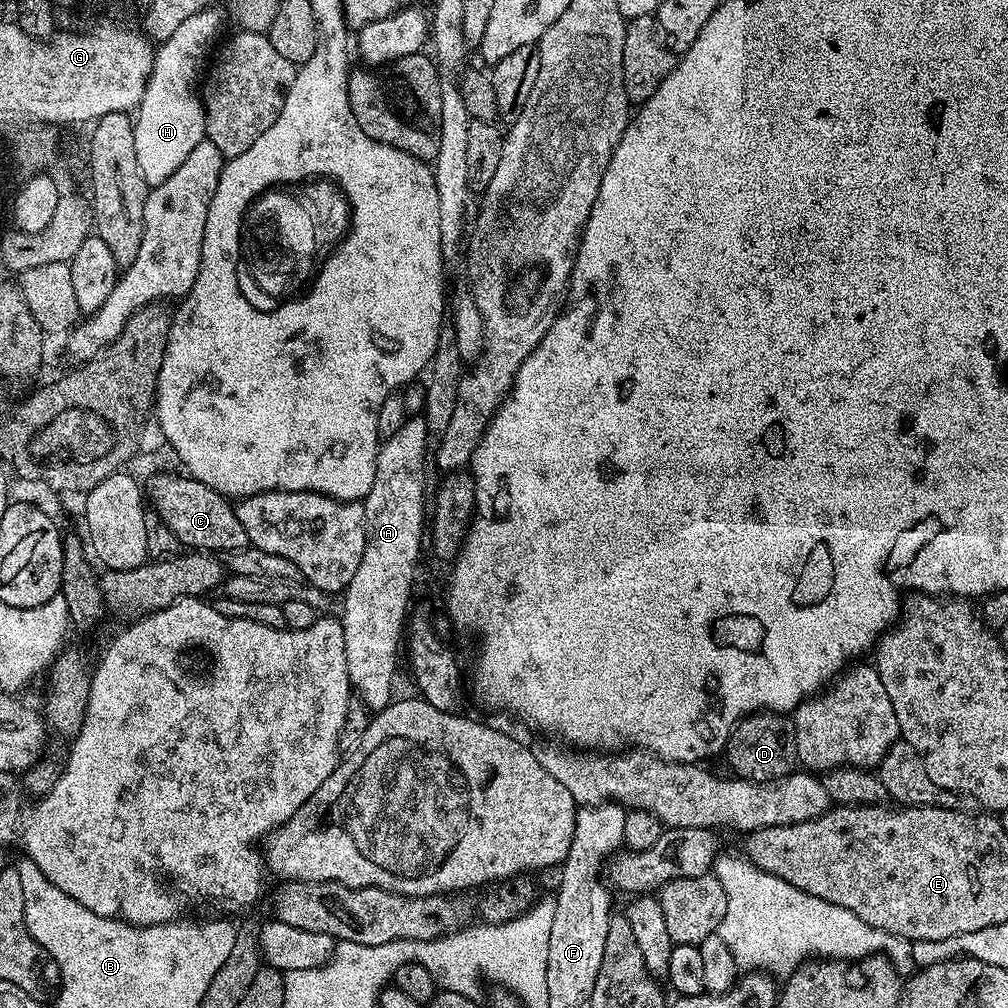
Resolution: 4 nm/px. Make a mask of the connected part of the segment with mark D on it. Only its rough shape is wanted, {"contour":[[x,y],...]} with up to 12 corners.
{"contour":[[761,710],[732,729],[739,779],[771,784],[797,771],[791,715]]}

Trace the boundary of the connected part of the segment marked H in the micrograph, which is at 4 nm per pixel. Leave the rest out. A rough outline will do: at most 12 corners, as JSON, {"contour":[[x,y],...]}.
{"contour":[[210,7],[155,49],[134,112],[149,186],[206,139],[196,79],[221,39]]}

